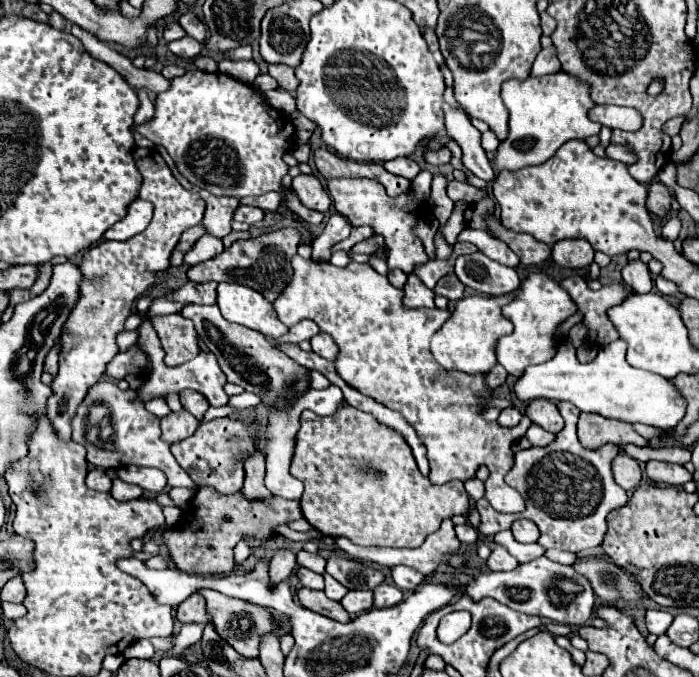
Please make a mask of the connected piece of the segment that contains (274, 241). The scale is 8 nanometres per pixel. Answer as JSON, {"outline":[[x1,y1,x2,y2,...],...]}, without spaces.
{"outline":[[282,228,282,230,260,234,258,238,236,240,230,248,226,248,220,254,216,254,214,258,192,266,186,272,186,276,190,280,198,280,198,282,214,280,214,282,246,284,248,288,254,288,256,292,260,292,268,302,274,302,290,282,290,276,294,272,292,258,296,256,300,238,302,236,300,236,300,232,296,228]]}

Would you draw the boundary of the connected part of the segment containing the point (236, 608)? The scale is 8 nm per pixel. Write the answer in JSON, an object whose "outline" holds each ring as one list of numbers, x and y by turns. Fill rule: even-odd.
{"outline":[[198,590,206,602,208,602,208,616,212,620,212,624,216,624,216,632,220,632,220,636,224,636,224,640,228,640,228,644,232,644,238,652,242,652,242,656,246,658,256,658,256,648,258,648,258,640,264,632,274,630,274,620,268,614,268,610,264,610,262,606,244,602,244,600,236,600,236,598,228,598,216,590]]}

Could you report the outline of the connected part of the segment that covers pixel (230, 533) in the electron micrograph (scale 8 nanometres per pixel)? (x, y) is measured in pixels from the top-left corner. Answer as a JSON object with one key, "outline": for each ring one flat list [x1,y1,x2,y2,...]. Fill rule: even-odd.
{"outline":[[208,486,198,488,194,496,194,506,186,510,188,512,182,518,198,518,198,530,184,526,168,528,162,532,162,544,168,548,176,568,200,576,232,574,236,568,232,550,240,540,252,538,268,542,274,536,274,528,302,518,300,502,284,498,270,498,264,502,256,502,256,500,246,500,240,492,236,496,224,496]]}

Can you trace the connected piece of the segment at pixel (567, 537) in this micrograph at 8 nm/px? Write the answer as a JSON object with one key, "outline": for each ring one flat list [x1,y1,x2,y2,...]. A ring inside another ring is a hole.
{"outline":[[558,402,564,418,564,428,552,444,532,446,516,452,514,466,506,474,506,484,518,488,526,500,526,510,520,514,500,514,484,498,476,502,480,512,480,532,494,536,498,530,508,530,514,516,532,520,540,528,538,544,542,548,558,548,566,552,580,552,602,544,606,534,606,516,628,502,628,494,616,484,612,476,612,460,620,454,620,446,610,444,600,450,586,450,580,446,577,422,581,411,570,402]]}

